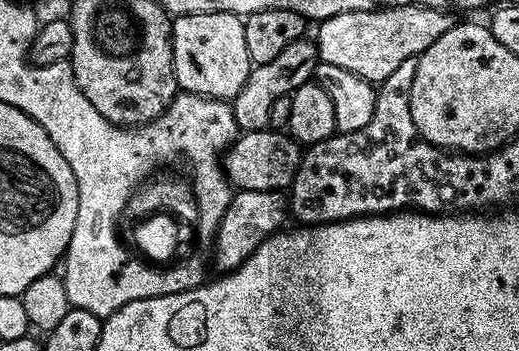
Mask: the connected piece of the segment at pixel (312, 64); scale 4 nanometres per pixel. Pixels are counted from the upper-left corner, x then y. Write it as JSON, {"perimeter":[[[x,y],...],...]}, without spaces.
{"perimeter":[[[302,38],[286,46],[272,62],[254,64],[250,67],[247,82],[243,82],[243,90],[234,96],[231,103],[235,122],[241,132],[264,132],[270,127],[269,115],[275,98],[292,96],[295,89],[314,79],[319,57],[316,43],[312,39]]]}

